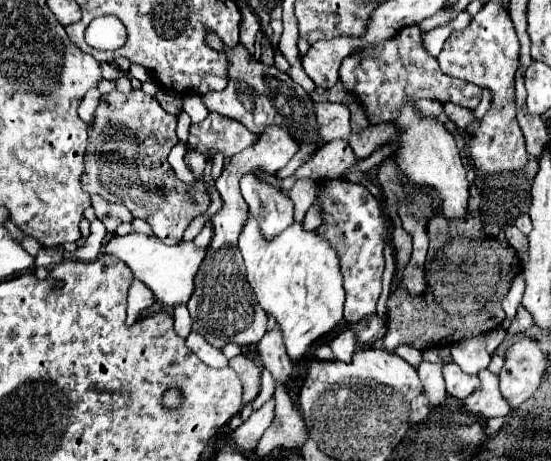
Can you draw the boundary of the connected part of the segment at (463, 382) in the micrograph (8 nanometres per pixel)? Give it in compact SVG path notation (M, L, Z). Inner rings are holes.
M455 363L445 365L443 375L445 375L445 383L447 383L447 393L461 401L479 387L479 377L463 373Z

